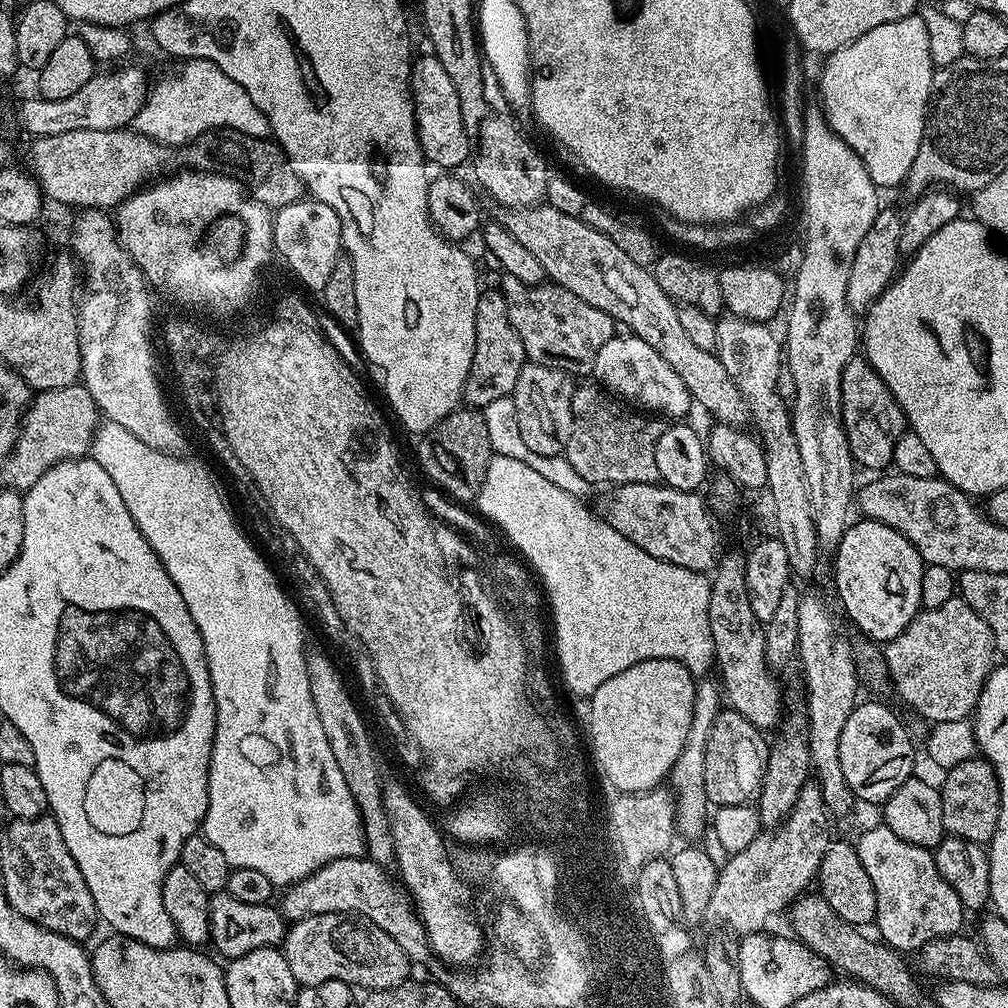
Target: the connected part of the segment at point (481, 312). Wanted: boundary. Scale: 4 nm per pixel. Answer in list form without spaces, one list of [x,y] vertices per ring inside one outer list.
[[[498,290],[481,291],[474,318],[474,358],[464,383],[463,403],[477,410],[488,410],[499,400],[507,401],[516,389],[518,374],[522,374],[525,362],[522,338],[518,338],[518,330],[510,322],[506,298]]]

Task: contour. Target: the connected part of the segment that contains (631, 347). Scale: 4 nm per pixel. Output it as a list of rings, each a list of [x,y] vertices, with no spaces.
[[[631,334],[612,336],[610,342],[606,342],[602,350],[598,350],[598,358],[594,358],[591,375],[597,376],[595,379],[613,397],[623,398],[633,409],[643,410],[672,422],[687,417],[684,415],[688,412],[690,397],[682,378],[678,378],[674,366],[670,366],[670,362],[666,362],[666,358],[662,358],[662,354],[654,350],[654,346],[646,346],[642,338]]]

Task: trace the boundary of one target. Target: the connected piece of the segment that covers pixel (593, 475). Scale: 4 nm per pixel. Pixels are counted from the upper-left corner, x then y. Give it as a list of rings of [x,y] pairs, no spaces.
[[[595,383],[583,384],[577,387],[572,399],[574,430],[570,434],[566,453],[569,466],[588,484],[657,483],[660,475],[658,462],[654,458],[654,446],[658,446],[658,438],[666,427],[665,421],[649,418],[625,406]]]

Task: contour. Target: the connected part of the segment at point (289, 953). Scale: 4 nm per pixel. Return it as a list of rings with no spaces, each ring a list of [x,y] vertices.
[[[342,912],[295,921],[285,931],[282,951],[290,966],[290,974],[294,974],[300,986],[341,980],[360,990],[379,990],[393,988],[409,979],[410,961],[402,946],[398,946],[386,930],[378,930],[374,922]]]

